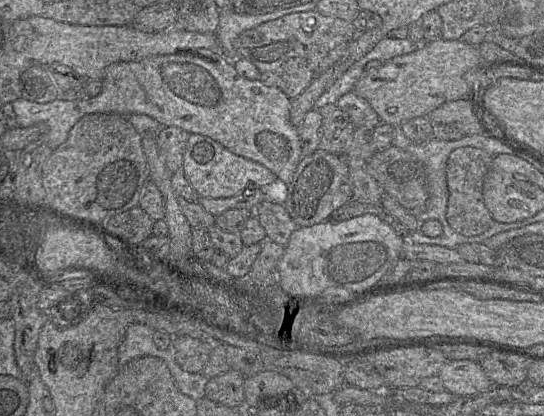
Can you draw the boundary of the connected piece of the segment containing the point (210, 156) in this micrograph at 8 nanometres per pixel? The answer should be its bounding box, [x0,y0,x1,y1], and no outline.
[182,134,277,198]

